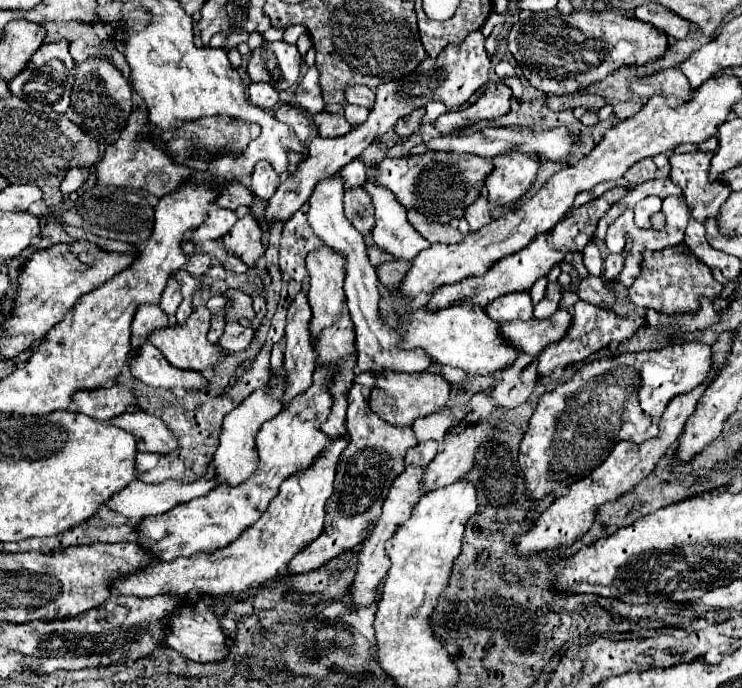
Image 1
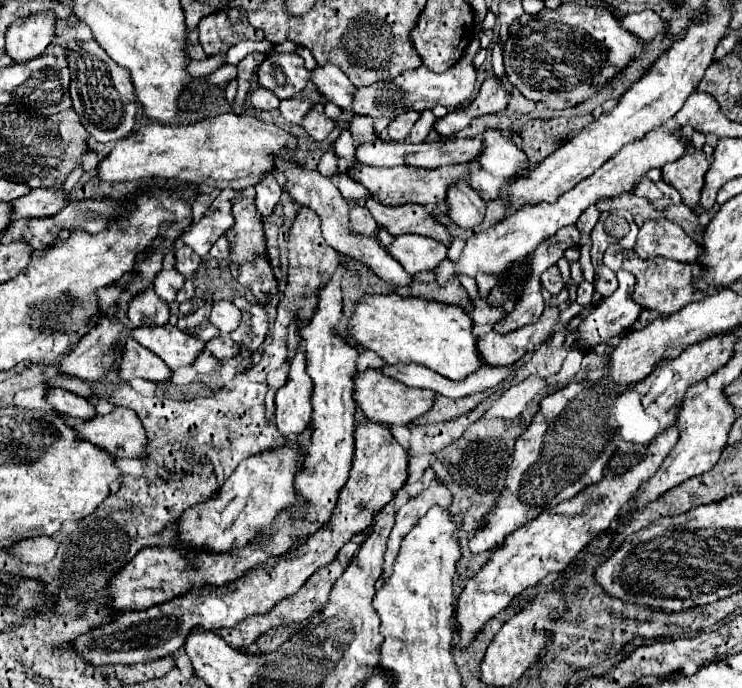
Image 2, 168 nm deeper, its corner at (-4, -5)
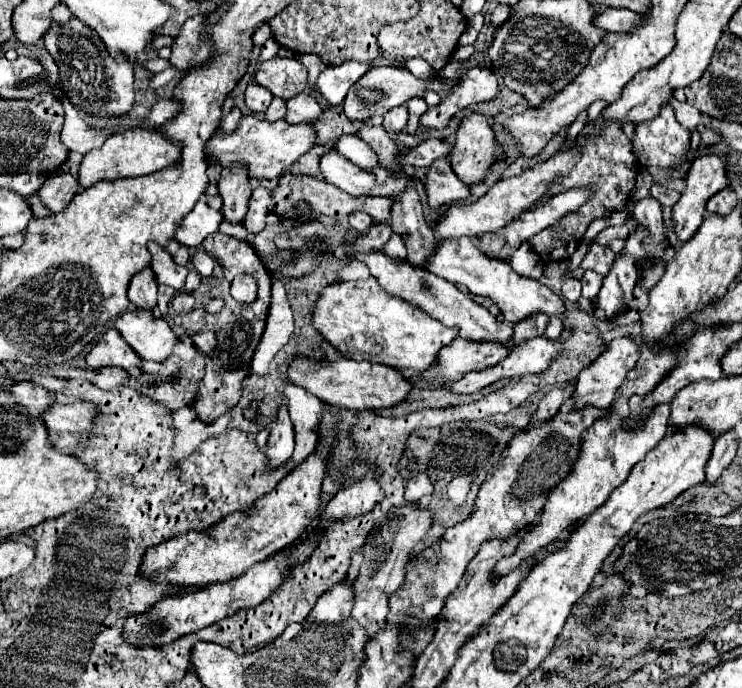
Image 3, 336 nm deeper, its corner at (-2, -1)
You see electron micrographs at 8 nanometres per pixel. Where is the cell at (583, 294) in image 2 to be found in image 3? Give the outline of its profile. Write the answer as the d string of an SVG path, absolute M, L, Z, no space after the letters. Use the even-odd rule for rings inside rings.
M577 278L565 280L565 284L561 288L561 294L563 294L563 298L567 298L571 302L577 302L581 298L581 282Z

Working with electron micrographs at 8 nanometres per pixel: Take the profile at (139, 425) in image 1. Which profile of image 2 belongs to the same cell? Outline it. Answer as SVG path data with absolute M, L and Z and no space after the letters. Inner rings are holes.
M115 406L113 412L105 416L97 414L73 428L79 440L87 440L111 456L141 458L147 444L147 436L135 412L123 406Z

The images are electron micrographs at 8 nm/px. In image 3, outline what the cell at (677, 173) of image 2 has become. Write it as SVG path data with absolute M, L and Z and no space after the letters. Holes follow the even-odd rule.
M665 104L661 108L661 114L655 116L653 120L641 122L635 126L635 140L633 140L633 152L641 166L657 166L665 168L669 178L675 178L675 174L689 164L689 158L685 152L689 152L689 142L691 142L691 132L685 130L673 114L673 106Z

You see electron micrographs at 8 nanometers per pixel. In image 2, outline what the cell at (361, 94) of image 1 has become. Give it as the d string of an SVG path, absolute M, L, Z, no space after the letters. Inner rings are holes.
M333 64L317 66L311 70L311 82L319 94L323 94L329 102L339 106L341 110L349 110L351 106L351 94L355 86L351 80L341 72L341 68L335 68Z

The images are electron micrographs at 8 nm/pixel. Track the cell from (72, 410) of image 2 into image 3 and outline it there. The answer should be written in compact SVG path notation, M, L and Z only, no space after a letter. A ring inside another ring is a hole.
M19 382L11 386L11 392L15 396L15 402L29 408L29 414L39 416L37 412L45 412L49 406L55 404L53 400L53 392L49 392L47 388L33 384L33 382Z

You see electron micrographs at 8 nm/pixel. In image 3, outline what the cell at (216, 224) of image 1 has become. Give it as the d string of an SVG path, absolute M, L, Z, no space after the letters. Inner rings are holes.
M199 200L195 208L181 220L179 230L175 232L175 240L185 246L199 246L209 234L217 232L223 214L207 206L205 200Z

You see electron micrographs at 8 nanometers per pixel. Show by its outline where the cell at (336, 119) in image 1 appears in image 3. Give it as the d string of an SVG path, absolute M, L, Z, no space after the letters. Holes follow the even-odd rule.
M297 94L293 100L287 100L287 114L285 120L289 124L313 124L321 116L321 106L311 94Z

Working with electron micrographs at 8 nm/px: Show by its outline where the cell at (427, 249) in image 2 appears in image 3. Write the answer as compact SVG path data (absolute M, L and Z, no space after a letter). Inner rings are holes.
M461 236L461 240L441 240L437 244L437 248L433 250L433 256L429 256L429 264L425 264L425 270L429 270L453 284L469 288L471 294L491 298L499 306L499 310L505 314L505 322L511 322L511 324L515 324L531 314L537 314L537 312L545 312L547 316L563 314L563 300L553 290L543 286L539 280L517 274L511 268L511 264L507 264L503 260L487 258L473 244L473 240L469 236Z

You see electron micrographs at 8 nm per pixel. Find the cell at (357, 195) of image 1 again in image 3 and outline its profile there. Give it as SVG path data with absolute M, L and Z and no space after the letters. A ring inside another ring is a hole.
M361 210L349 214L349 226L351 226L353 230L357 230L357 232L367 232L367 230L371 228L371 224L373 224L371 216L365 214L365 212L361 212Z

